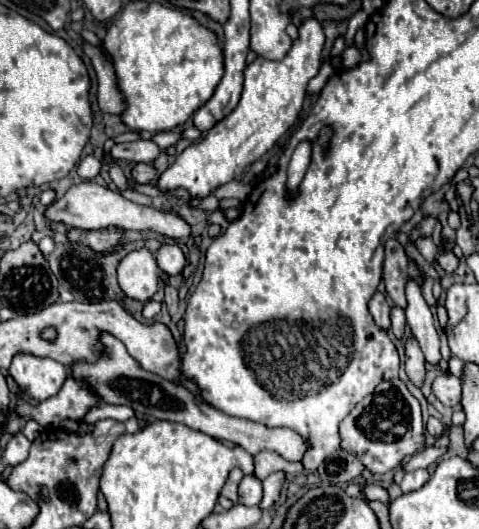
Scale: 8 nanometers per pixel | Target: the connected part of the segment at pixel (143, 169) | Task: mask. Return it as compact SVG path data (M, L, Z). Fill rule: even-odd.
M137 163L133 169L133 179L135 183L151 183L159 177L155 165L147 165L147 163Z

